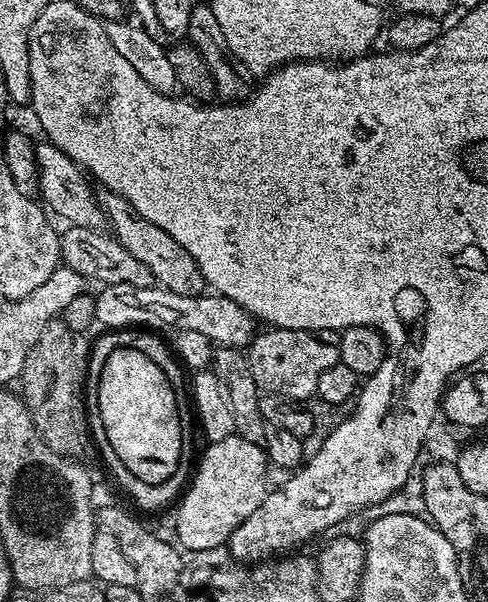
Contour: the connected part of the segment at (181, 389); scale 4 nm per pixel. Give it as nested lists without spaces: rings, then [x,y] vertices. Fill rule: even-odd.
[[[125,329],[125,330],[107,330],[94,343],[94,348],[90,351],[90,364],[84,367],[84,398],[86,400],[86,409],[96,408],[99,404],[99,381],[102,375],[106,375],[106,363],[118,355],[118,351],[138,351],[142,359],[150,359],[158,371],[162,371],[162,379],[166,379],[166,387],[170,387],[170,399],[174,399],[174,419],[178,419],[178,439],[196,439],[196,431],[192,426],[192,403],[188,398],[188,383],[182,380],[184,374],[179,360],[176,358],[173,350],[166,347],[157,339],[157,334],[151,333],[146,329]]]

